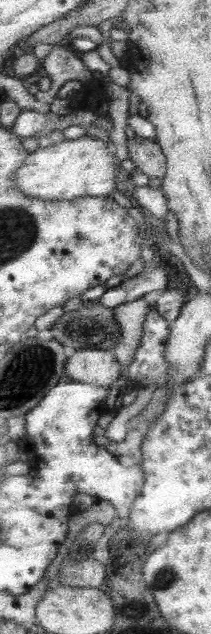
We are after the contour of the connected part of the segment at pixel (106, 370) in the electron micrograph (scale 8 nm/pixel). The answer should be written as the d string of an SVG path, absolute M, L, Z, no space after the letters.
M102 349L78 350L67 362L69 378L90 385L112 386L122 372L122 366L114 354Z

